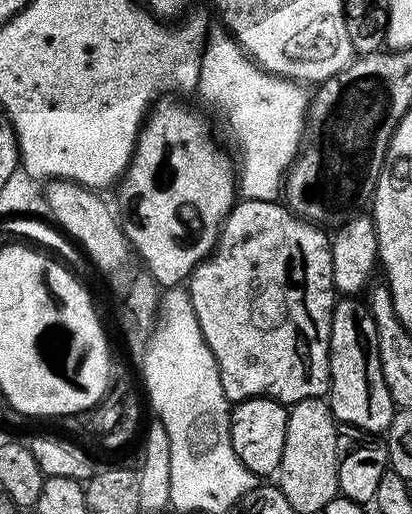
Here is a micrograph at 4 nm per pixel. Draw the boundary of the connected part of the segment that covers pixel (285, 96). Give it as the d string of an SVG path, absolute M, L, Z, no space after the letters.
M217 23L212 30L208 30L205 38L205 50L201 56L201 66L199 67L199 79L197 80L196 96L201 96L207 104L213 109L221 109L221 113L225 116L225 121L234 129L233 137L237 140L237 145L241 148L241 161L239 157L239 193L242 198L251 201L276 201L283 193L283 178L288 174L291 166L294 164L295 158L298 156L299 150L302 148L301 132L307 129L307 114L311 109L311 93L304 84L289 80L288 77L276 77L274 73L269 73L266 69L261 68L253 58L245 54L239 42L233 38L233 34L225 28L224 25Z

